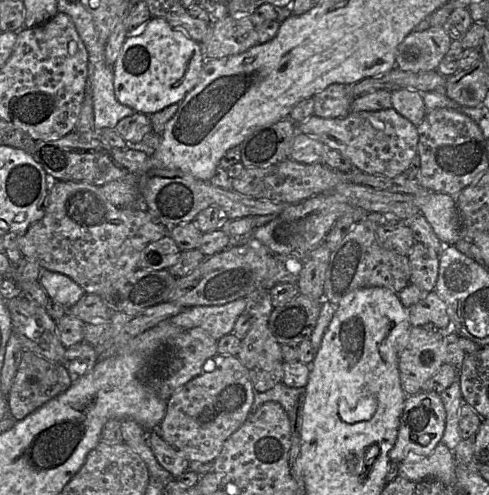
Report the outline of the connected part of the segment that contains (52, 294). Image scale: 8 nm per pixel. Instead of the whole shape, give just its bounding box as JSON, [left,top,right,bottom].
[38,269,85,308]

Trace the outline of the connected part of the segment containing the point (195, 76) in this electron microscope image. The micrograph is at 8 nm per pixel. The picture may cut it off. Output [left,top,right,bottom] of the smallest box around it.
[113,17,204,115]

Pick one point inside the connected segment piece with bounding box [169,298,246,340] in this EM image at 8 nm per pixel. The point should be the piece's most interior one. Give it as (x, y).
(218, 320)

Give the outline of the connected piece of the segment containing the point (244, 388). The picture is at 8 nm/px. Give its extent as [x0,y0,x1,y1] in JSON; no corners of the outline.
[157,354,255,463]

